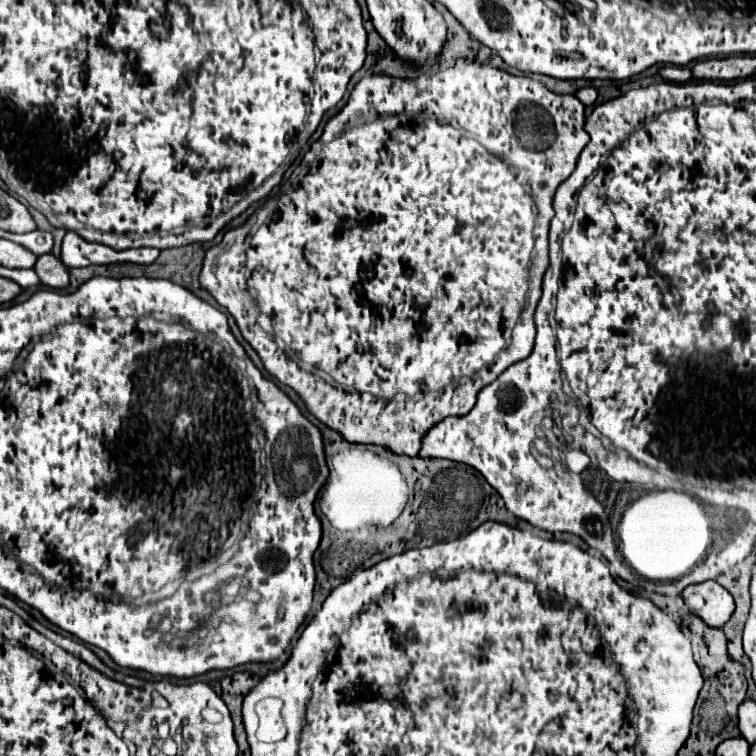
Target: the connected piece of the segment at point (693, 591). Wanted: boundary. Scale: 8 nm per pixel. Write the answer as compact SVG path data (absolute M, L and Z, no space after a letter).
M715 580L687 586L681 596L689 612L713 628L723 628L735 610L733 596Z

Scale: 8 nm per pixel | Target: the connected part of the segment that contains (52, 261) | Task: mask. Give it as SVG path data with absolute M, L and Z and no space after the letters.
M43 254L39 256L35 264L35 272L39 274L41 282L51 288L67 288L69 286L69 268L61 264L59 258L53 254Z

